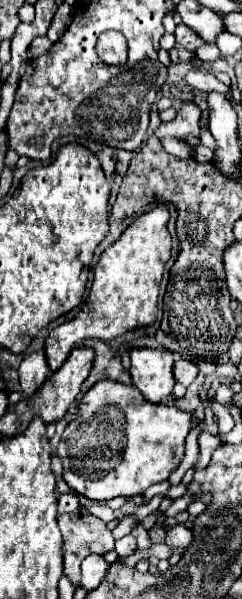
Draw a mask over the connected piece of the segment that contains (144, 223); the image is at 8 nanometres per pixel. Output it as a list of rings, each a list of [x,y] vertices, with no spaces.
[[[164,204],[138,216],[122,236],[104,250],[94,266],[94,280],[80,312],[74,320],[68,320],[54,328],[46,338],[46,356],[50,370],[58,370],[70,350],[82,342],[82,338],[112,340],[128,330],[148,326],[156,320],[158,290],[164,274],[164,266],[172,254],[172,236],[168,232],[170,212]]]

